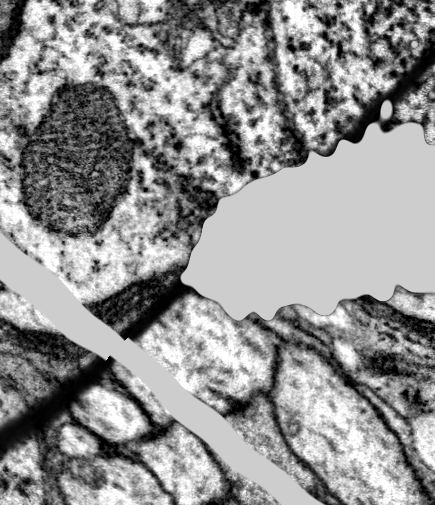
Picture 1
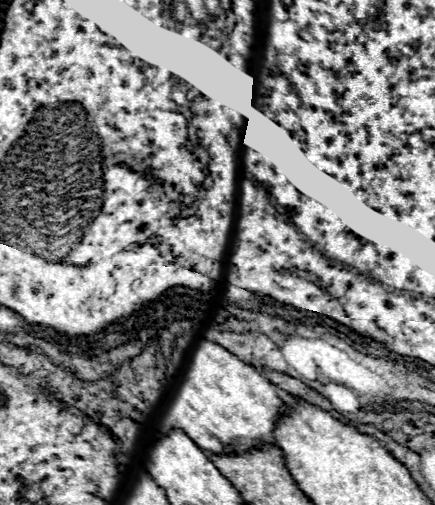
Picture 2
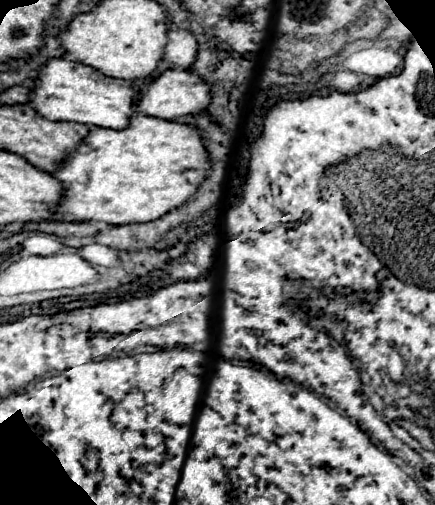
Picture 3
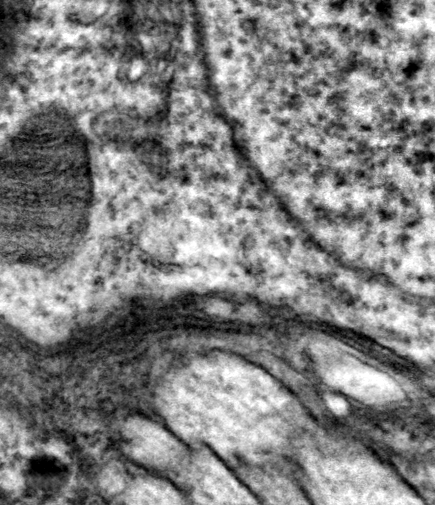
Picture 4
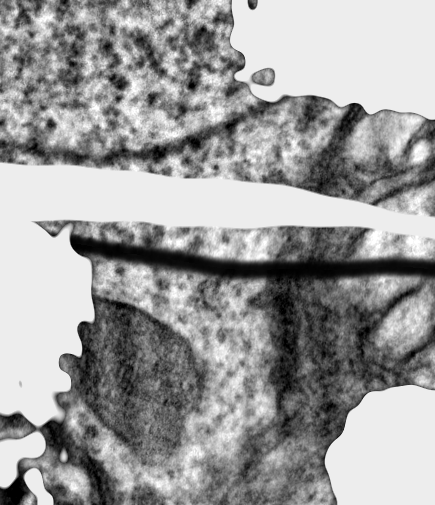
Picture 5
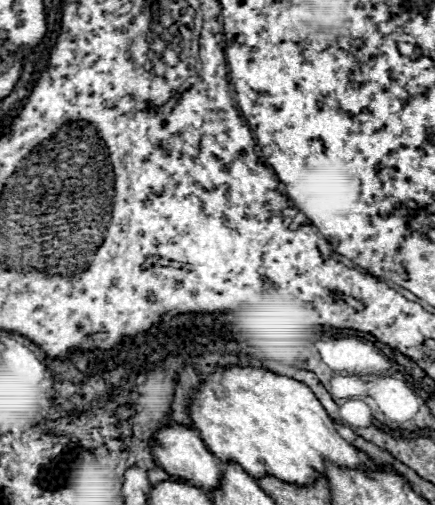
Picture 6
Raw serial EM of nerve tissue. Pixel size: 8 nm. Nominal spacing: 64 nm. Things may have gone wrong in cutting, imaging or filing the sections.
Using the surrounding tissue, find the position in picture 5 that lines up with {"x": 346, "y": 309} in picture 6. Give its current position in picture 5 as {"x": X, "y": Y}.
{"x": 324, "y": 118}

